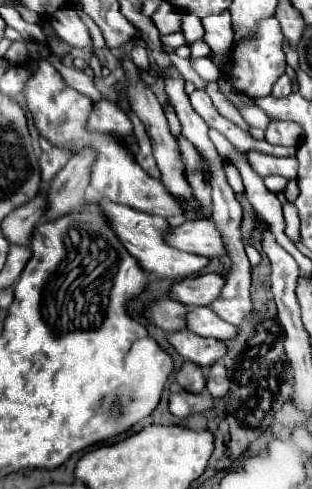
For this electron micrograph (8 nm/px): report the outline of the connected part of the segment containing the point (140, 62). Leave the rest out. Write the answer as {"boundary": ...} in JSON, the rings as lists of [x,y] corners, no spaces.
{"boundary":[[[133,47],[131,51],[131,57],[135,61],[135,65],[143,71],[149,71],[149,59],[147,59],[147,51],[143,47]]]}

